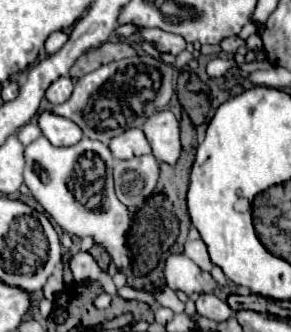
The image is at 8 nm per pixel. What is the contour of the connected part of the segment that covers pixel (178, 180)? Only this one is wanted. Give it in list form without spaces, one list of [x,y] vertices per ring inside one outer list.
[[[185,112],[181,118],[181,144],[183,144],[183,152],[181,152],[181,158],[177,160],[177,164],[173,164],[173,166],[161,164],[161,176],[159,176],[155,192],[163,192],[169,196],[169,200],[173,202],[175,216],[179,218],[179,224],[181,224],[179,238],[187,238],[191,222],[189,222],[189,214],[187,214],[185,194],[187,194],[187,186],[189,186],[189,172],[191,172],[191,166],[195,160],[197,136],[195,136],[195,128]]]

